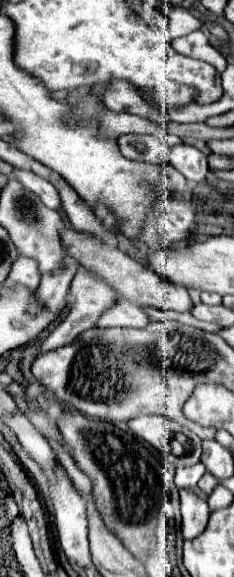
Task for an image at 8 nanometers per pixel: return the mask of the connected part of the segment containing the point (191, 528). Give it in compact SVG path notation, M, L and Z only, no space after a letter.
M181 492L181 516L183 516L183 524L181 524L183 538L199 536L205 530L209 518L207 500L199 494Z

